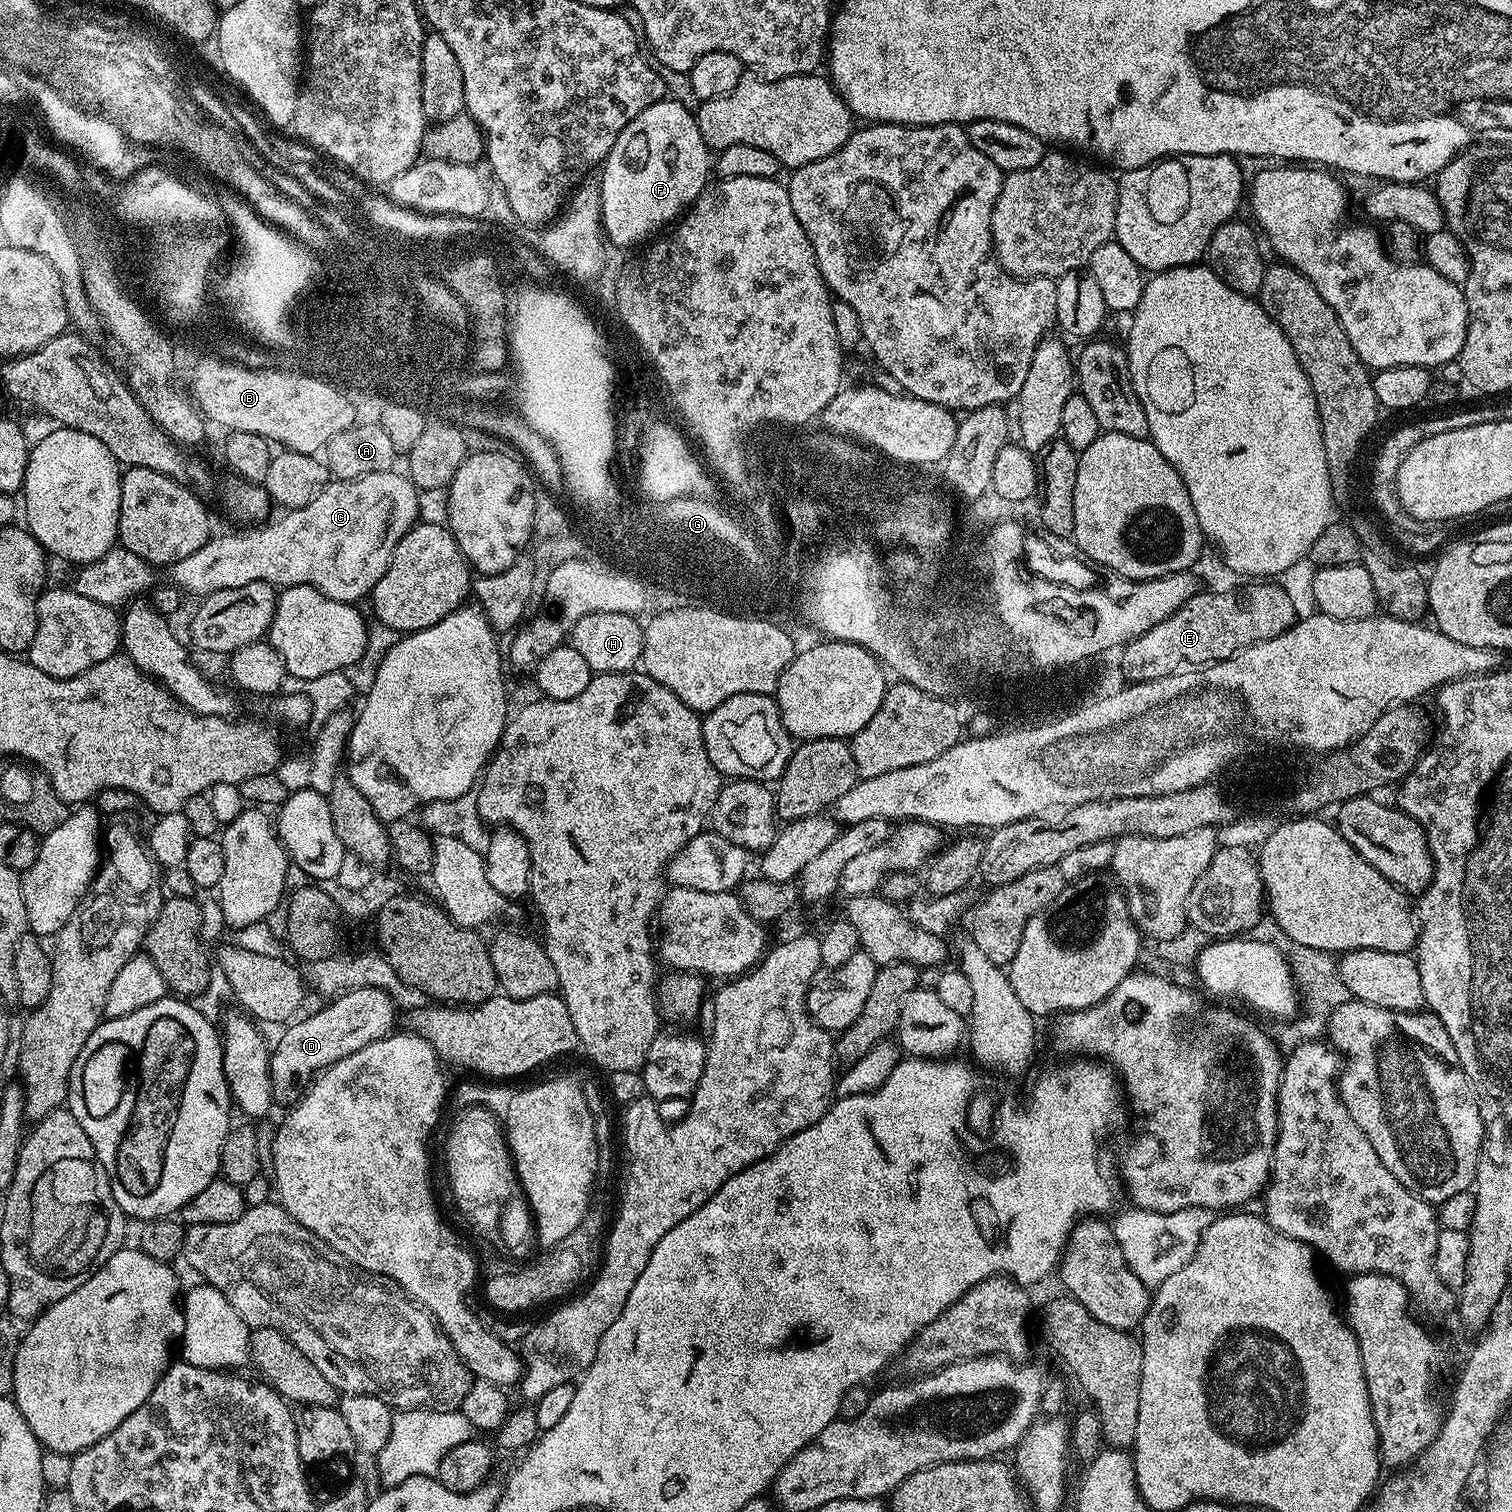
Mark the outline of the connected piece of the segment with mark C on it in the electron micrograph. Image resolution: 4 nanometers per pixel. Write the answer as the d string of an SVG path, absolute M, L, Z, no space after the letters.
M393 470L383 472L382 474L366 474L357 480L338 480L333 479L325 488L318 493L314 498L314 502L306 502L306 506L294 508L283 513L284 517L281 520L272 518L263 526L248 526L244 532L228 532L225 536L213 535L205 544L198 546L198 550L194 550L194 554L186 554L186 558L182 558L178 562L167 565L168 572L167 583L180 589L181 593L188 594L193 592L196 598L203 598L214 594L218 590L226 590L227 588L237 588L238 586L250 586L250 582L266 582L273 586L279 586L281 589L289 588L290 586L310 586L317 588L322 594L326 594L335 600L341 600L347 604L360 602L360 599L367 597L375 584L386 574L388 564L392 561L394 550L398 546L398 542L402 542L402 538L411 528L418 522L416 516L420 512L421 493L418 491L415 484L408 479L407 475L401 474L399 471Z

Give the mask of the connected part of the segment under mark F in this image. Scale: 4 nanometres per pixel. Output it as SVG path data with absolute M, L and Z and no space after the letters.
M665 98L659 100L657 104L651 104L649 108L642 110L642 114L635 116L635 118L632 119L631 122L629 122L618 134L618 138L614 142L614 146L610 150L610 154L602 162L602 169L604 168L604 173L599 173L598 176L600 182L600 201L602 202L602 218L600 219L600 222L602 225L602 232L606 237L607 243L612 246L613 244L617 244L620 248L628 248L631 244L641 243L640 245L643 245L649 238L655 237L661 230L667 229L669 225L671 225L673 221L675 221L677 217L685 211L685 209L691 206L691 204L693 204L695 200L704 193L705 188L708 187L710 183L710 177L708 177L708 172L710 176L710 156L708 160L708 155L710 155L708 143L704 141L702 134L698 130L698 122L696 121L696 117L691 107L688 109L686 105L679 104L676 100Z

